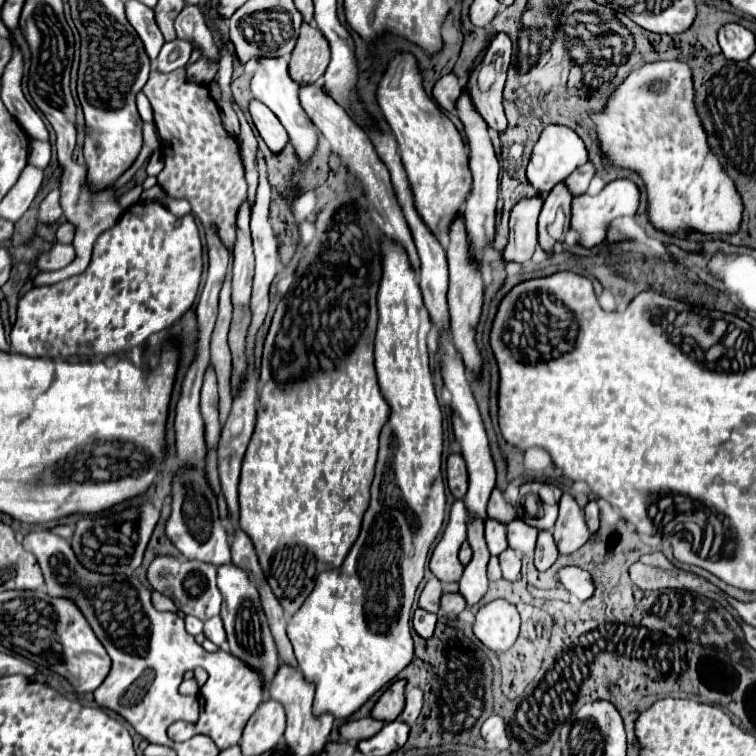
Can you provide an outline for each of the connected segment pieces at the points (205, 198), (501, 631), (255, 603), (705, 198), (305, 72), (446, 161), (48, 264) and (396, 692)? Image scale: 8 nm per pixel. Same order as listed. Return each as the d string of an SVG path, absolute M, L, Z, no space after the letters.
M185 69L171 73L151 71L143 93L151 101L155 113L155 127L161 139L161 153L165 167L159 173L159 185L169 197L187 199L193 213L199 217L205 229L215 227L215 235L233 253L237 213L247 201L245 167L239 153L237 139L227 133L221 123L221 113L207 85L191 83L185 79Z
M495 599L479 609L473 633L487 649L501 655L515 643L519 627L521 627L521 617L517 607L507 599Z
M225 563L225 565L217 567L217 587L223 595L221 619L225 623L229 651L235 657L243 659L245 663L251 663L251 667L255 667L263 675L263 681L269 683L275 677L275 671L279 669L279 655L277 655L277 647L275 647L271 631L269 631L267 617L263 613L263 607L259 601L259 591L257 591L255 583L251 583L245 569L241 569L233 563Z
M655 61L629 73L629 77L607 97L601 111L589 111L605 165L635 171L647 187L647 217L651 225L673 237L689 233L737 233L743 221L743 199L733 179L725 173L719 157L707 143L703 121L695 109L695 87L691 67L683 61Z
M303 23L291 55L289 75L299 85L313 85L329 65L329 43L319 29Z
M397 55L391 59L379 83L377 101L397 139L399 153L413 191L415 209L423 223L431 229L431 233L441 241L441 245L447 245L449 227L457 219L457 215L463 213L473 185L465 139L451 123L451 119L423 91L421 73L413 55Z
M57 243L49 251L49 255L43 253L39 257L39 267L41 267L41 271L57 271L57 269L67 267L73 259L75 259L75 247L73 245Z
M397 679L393 681L383 695L377 699L377 703L371 709L371 717L379 719L379 721L395 721L399 717L399 713L405 707L405 679Z

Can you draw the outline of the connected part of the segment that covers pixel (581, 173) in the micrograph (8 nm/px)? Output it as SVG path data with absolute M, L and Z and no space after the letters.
M587 161L583 167L575 169L563 183L565 183L565 187L571 191L571 195L577 197L577 195L583 195L583 193L587 191L589 181L591 181L593 175L595 175L595 169L593 169L593 165Z

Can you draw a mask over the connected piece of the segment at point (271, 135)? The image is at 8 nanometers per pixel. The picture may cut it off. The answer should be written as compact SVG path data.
M257 99L251 101L249 111L251 111L253 123L259 129L259 135L263 137L267 147L273 153L281 153L285 149L285 145L289 143L289 135L287 135L285 127L281 127L279 119L275 119L275 115L271 115L269 107L263 107L263 103L259 103Z

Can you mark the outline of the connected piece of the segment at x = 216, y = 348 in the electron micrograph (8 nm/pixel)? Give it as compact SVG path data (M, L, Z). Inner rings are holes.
M229 267L229 277L225 279L225 285L219 295L219 315L217 315L217 325L211 337L211 363L217 371L217 381L219 381L219 423L221 427L227 421L227 415L231 411L233 395L231 395L231 351L227 345L227 333L231 325L231 267Z

